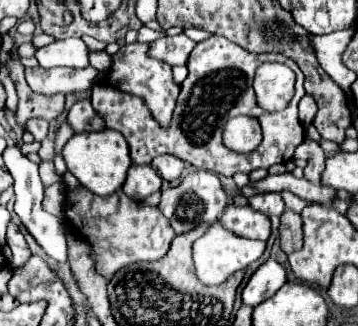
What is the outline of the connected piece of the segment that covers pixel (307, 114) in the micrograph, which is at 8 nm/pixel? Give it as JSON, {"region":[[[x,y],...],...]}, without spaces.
{"region":[[[304,95],[304,99],[306,99],[306,101],[302,101],[302,103],[298,105],[298,109],[300,109],[300,121],[302,121],[304,125],[310,125],[310,123],[314,121],[314,115],[316,115],[318,107],[316,107],[316,101],[314,101],[312,95]]]}

